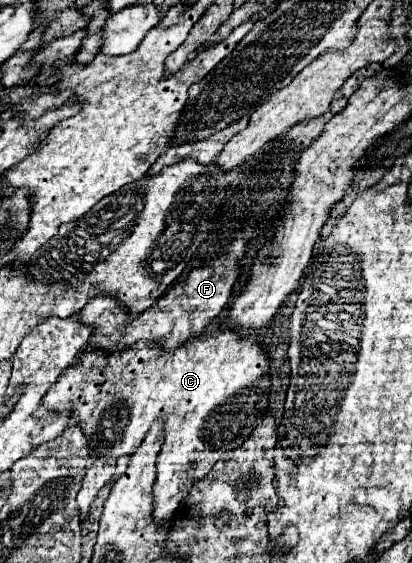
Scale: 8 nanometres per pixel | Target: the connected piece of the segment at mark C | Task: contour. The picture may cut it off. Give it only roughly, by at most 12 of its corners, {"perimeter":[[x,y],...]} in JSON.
{"perimeter":[[254,334],[138,342],[96,356],[42,406],[66,412],[94,460],[152,422],[154,524],[268,410]]}

